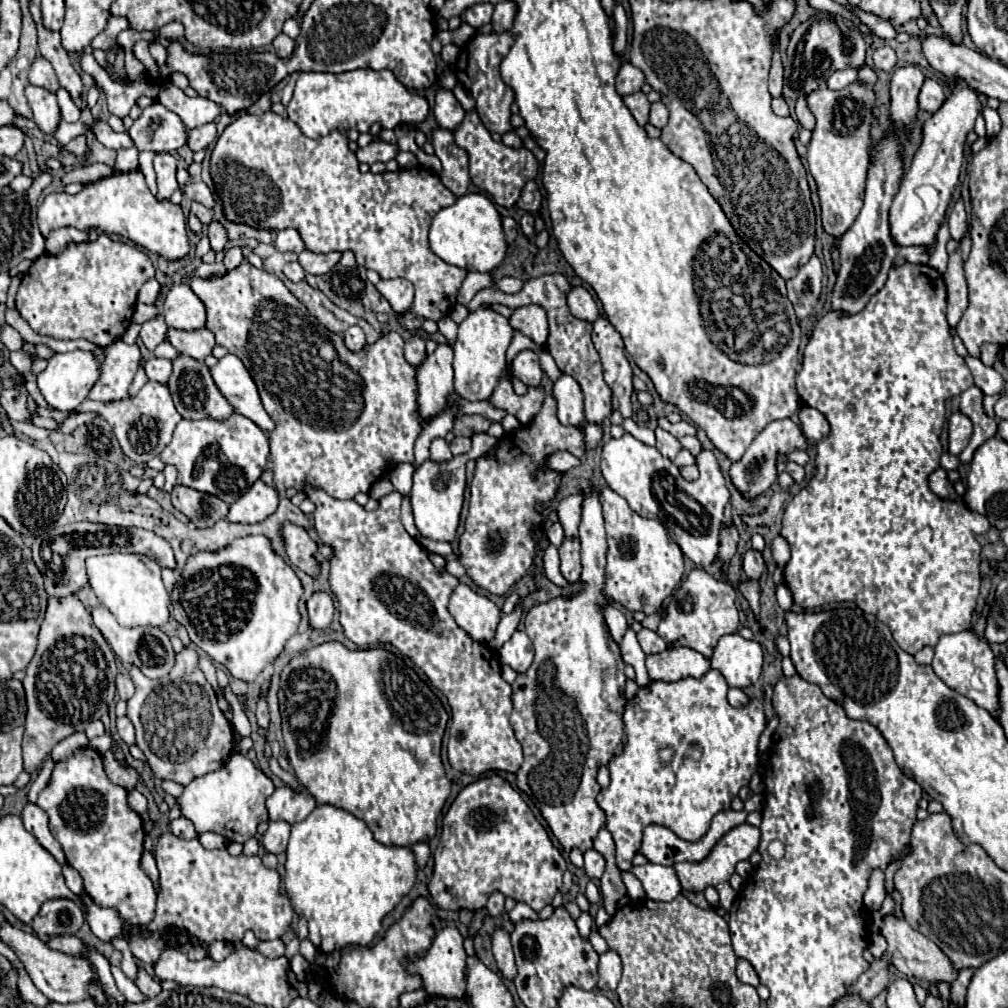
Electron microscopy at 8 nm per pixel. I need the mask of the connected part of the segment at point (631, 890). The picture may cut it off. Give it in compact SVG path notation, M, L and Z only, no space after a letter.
M623 872L623 882L625 882L625 886L627 886L627 894L629 894L633 900L645 898L645 892L639 890L639 880L637 880L631 872Z

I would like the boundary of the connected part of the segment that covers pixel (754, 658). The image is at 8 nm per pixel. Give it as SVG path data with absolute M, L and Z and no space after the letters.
M729 634L719 640L711 656L711 668L719 670L729 686L747 688L757 682L763 666L763 650L755 640Z

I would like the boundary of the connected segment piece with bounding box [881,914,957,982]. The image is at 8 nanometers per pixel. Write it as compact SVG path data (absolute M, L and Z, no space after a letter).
M885 914L881 934L885 936L885 940L889 944L887 958L901 974L911 976L911 978L919 978L925 982L939 982L939 980L953 982L955 980L957 970L951 966L949 958L929 938L925 938L913 926L909 926L909 922L905 918L897 918L895 914Z

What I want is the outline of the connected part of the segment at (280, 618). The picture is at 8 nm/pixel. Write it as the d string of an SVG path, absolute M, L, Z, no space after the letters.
M245 536L235 538L221 550L201 550L191 554L171 592L171 608L173 618L187 628L187 634L195 646L207 652L217 664L223 664L235 678L253 682L257 674L281 654L285 642L297 632L301 622L301 596L301 580L295 570L273 550L271 540L265 536Z

